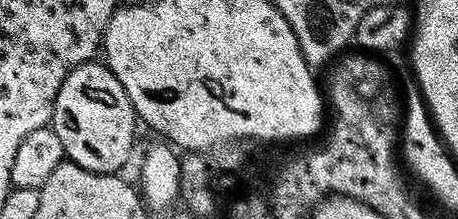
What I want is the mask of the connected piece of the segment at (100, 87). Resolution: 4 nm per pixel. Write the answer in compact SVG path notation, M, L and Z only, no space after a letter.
M91 63L72 71L60 87L52 127L73 164L84 171L118 175L134 153L134 132L140 129L140 118L113 71L105 64Z

